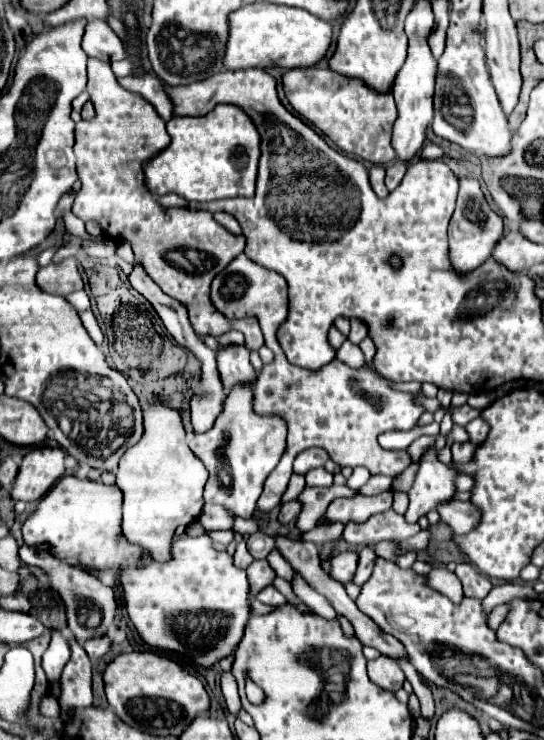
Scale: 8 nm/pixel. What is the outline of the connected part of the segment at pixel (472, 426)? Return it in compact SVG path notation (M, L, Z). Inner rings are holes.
M476 418L476 420L472 420L472 422L468 422L466 426L464 426L464 430L468 432L468 436L470 436L470 442L472 444L480 444L480 440L482 438L486 438L486 432L488 432L488 428L486 428L486 422L482 422L480 418Z

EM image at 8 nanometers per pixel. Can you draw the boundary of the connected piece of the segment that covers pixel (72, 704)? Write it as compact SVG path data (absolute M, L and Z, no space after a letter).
M70 638L70 662L66 664L60 686L62 686L62 696L60 696L60 706L62 706L62 720L66 720L66 710L68 708L84 708L92 704L92 662L84 648L76 642L76 638Z

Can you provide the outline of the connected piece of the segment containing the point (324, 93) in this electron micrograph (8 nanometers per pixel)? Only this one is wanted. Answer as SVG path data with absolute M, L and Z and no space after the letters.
M316 66L284 74L282 84L292 108L320 128L344 154L368 160L372 164L388 164L396 158L390 146L392 122L396 120L392 92L376 92L360 78L350 78L334 72L332 68Z

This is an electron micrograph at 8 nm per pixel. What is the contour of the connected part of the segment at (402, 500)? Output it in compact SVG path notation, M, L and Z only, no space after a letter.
M392 488L392 496L394 496L394 504L392 504L394 512L404 514L406 512L406 506L408 506L408 496L402 490L396 490L396 488Z

